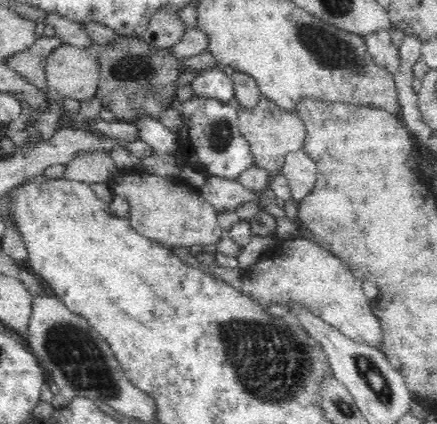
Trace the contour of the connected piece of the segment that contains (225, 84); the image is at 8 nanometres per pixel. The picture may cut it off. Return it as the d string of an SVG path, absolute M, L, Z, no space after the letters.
M217 66L210 69L201 69L196 77L189 83L193 95L205 99L215 99L222 102L234 98L234 81L227 76L223 68Z

